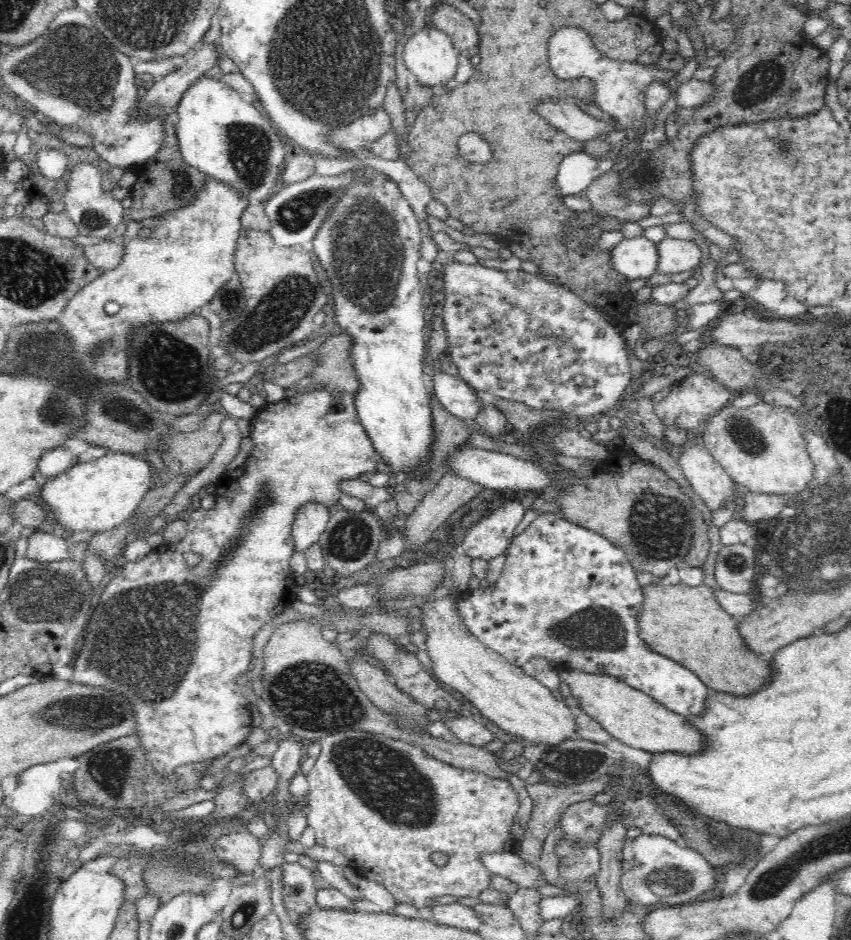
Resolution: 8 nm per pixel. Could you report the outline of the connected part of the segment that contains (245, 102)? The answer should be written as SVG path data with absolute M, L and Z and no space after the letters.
M202 75L182 95L175 108L174 121L179 151L190 166L234 187L248 205L265 204L274 196L272 188L278 184L278 176L292 149L273 122L252 105L252 100L230 88L224 81Z

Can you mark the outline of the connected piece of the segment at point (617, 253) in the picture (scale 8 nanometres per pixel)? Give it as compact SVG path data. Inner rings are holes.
M644 235L638 238L626 238L612 250L610 262L628 281L636 278L649 278L657 272L657 243L648 240Z

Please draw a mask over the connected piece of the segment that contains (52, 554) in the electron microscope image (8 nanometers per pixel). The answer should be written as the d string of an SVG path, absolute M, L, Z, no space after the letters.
M35 530L29 537L27 558L41 563L49 563L66 559L69 543L64 534L57 532L46 534Z

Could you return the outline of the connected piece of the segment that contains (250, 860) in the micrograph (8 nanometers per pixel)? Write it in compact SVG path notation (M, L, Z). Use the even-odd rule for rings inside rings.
M243 829L218 837L214 844L216 856L230 862L241 874L253 875L260 862L263 838Z

